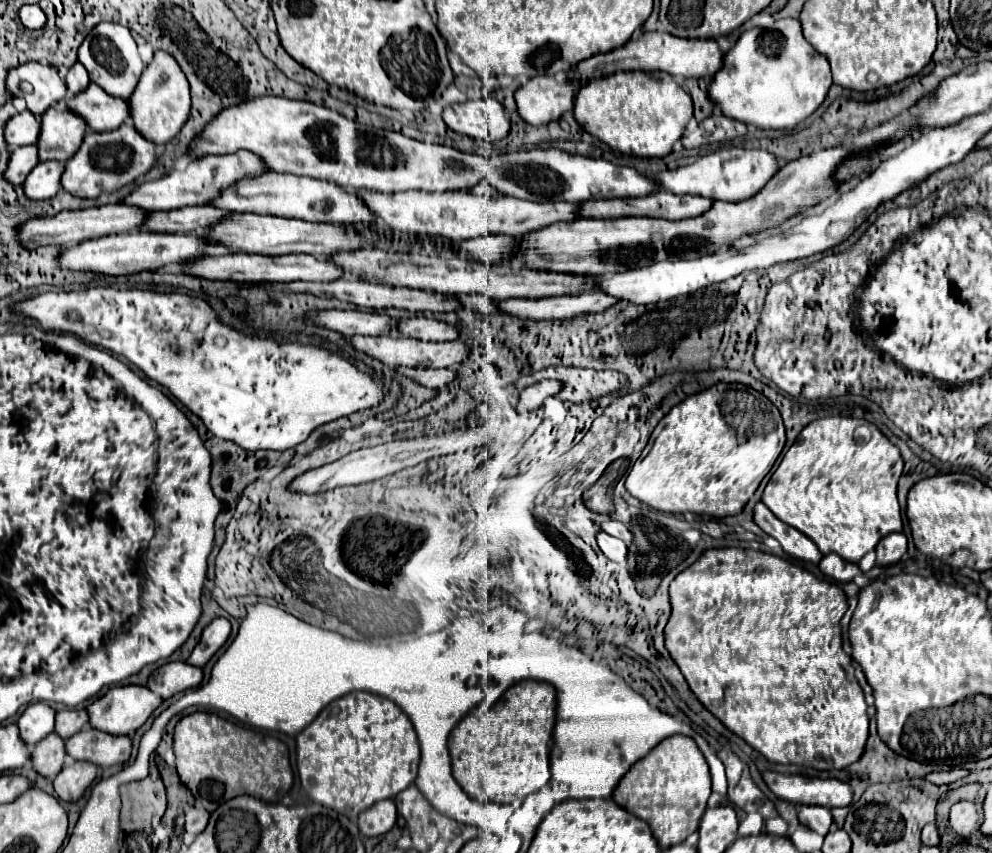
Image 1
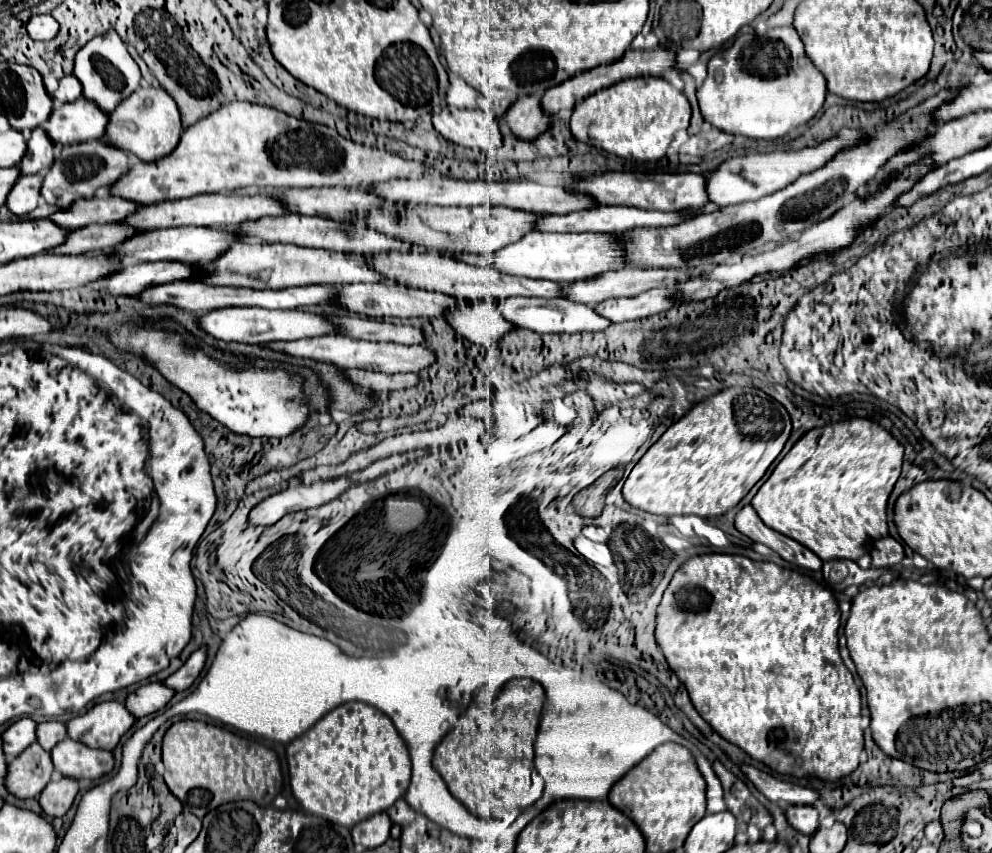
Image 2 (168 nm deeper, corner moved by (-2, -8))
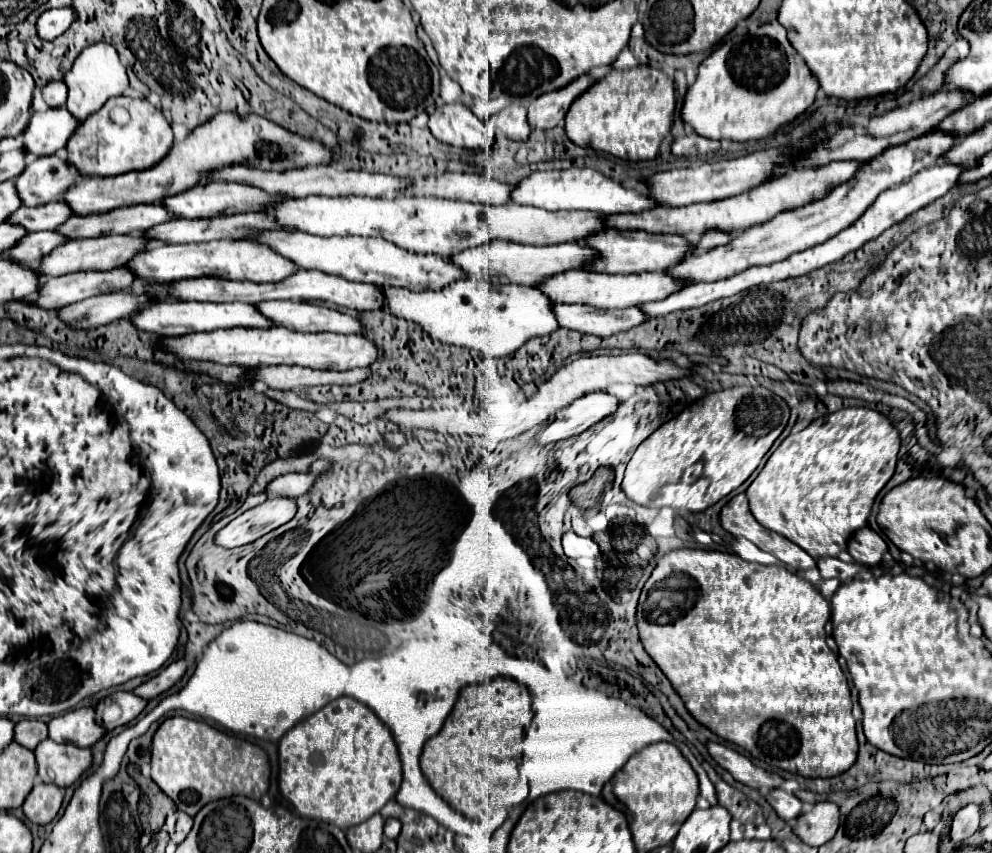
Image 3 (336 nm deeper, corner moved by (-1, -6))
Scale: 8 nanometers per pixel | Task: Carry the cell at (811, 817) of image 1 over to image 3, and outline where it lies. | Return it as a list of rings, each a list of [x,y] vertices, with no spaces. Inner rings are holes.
[[[784,789],[770,791],[770,795],[766,799],[774,807],[774,811],[778,813],[778,817],[784,819],[786,823],[796,821],[796,817],[800,817],[800,813],[802,813],[802,801],[796,795],[786,793]]]

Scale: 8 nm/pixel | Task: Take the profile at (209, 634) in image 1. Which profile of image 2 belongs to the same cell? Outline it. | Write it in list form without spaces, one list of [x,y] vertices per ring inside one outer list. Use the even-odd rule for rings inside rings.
[[[205,647],[197,649],[195,653],[191,653],[191,657],[173,675],[169,675],[163,681],[163,685],[173,689],[173,691],[185,691],[185,689],[189,689],[193,685],[193,681],[201,673],[203,665],[205,665]]]

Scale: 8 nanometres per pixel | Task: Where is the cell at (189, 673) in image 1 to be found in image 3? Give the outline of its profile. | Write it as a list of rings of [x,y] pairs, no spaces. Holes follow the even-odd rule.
[[[116,691],[116,693],[112,693],[110,697],[106,697],[106,699],[102,699],[102,701],[98,703],[98,707],[96,707],[98,721],[102,719],[104,707],[108,707],[110,703],[116,703],[116,705],[122,709],[120,719],[108,725],[108,729],[114,729],[114,727],[118,727],[118,725],[126,725],[126,723],[130,723],[132,719],[136,719],[136,717],[144,711],[144,707],[148,705],[148,699],[136,697],[136,695],[134,695],[134,693],[130,693],[130,691]]]

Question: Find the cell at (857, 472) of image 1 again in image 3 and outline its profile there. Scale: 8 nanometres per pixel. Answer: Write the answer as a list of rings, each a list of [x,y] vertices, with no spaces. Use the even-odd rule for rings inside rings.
[[[850,407],[812,421],[804,431],[788,435],[770,455],[760,475],[746,491],[754,519],[794,541],[814,559],[836,557],[848,547],[848,539],[856,529],[868,525],[868,517],[880,489],[890,481],[900,451],[900,435],[896,427],[878,411],[866,407]]]

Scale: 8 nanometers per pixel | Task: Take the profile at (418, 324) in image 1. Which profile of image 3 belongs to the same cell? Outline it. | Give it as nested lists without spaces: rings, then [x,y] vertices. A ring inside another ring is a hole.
[[[262,301],[258,303],[260,313],[272,319],[280,327],[296,331],[334,331],[334,333],[358,333],[366,335],[364,325],[352,315],[340,313],[338,309],[324,307],[308,301]]]

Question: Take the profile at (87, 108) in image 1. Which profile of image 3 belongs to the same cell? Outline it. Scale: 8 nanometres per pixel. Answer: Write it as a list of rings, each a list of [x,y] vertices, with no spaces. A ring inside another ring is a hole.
[[[64,107],[34,113],[24,131],[24,147],[28,153],[38,157],[60,153],[78,127],[80,121],[76,121],[76,117],[72,117]]]

